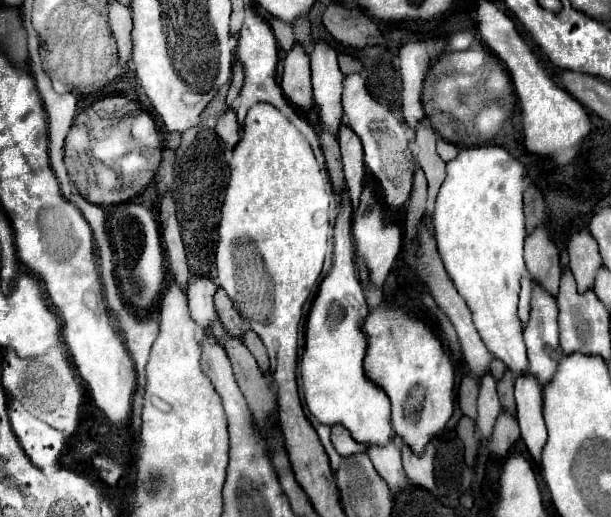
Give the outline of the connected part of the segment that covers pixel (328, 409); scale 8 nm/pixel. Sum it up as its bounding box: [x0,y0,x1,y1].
[300,192,394,446]

